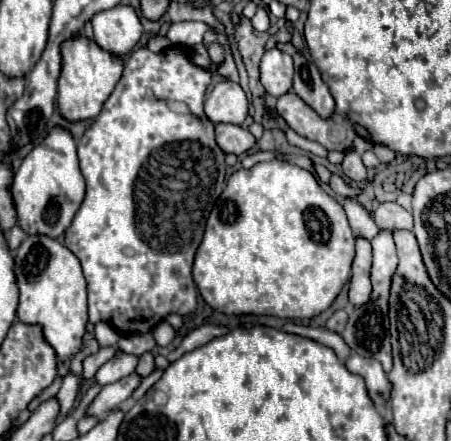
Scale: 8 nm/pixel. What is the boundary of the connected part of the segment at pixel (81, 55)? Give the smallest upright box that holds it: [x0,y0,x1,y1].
[57,36,125,122]

